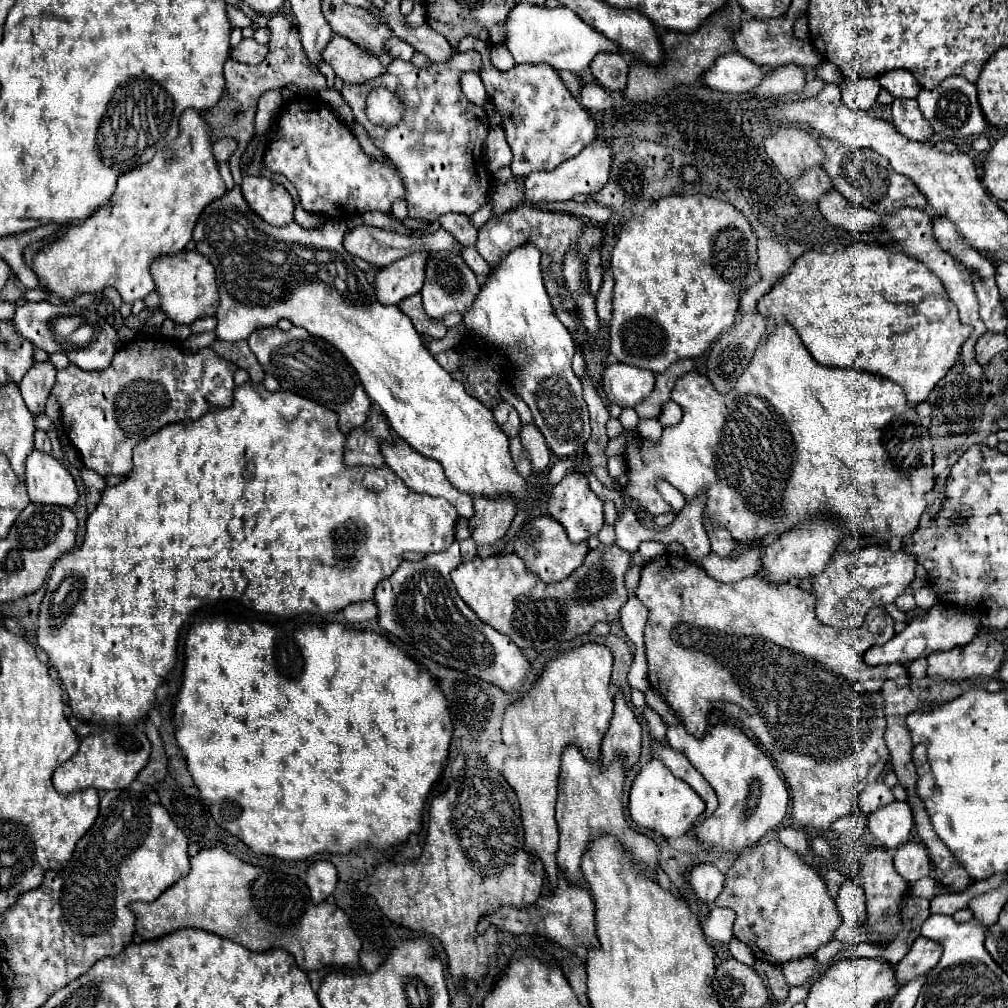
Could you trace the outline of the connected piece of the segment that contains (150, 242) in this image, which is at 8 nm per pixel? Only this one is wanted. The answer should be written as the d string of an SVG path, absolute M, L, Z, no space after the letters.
M187 109L179 119L179 139L173 139L167 147L159 149L149 163L123 173L117 179L117 189L111 195L111 201L99 207L95 215L87 217L83 223L71 225L67 233L49 247L41 249L33 259L33 271L39 277L39 283L59 299L71 299L79 293L97 293L105 287L115 287L127 303L143 299L155 289L155 283L149 277L149 263L161 255L183 251L193 239L195 223L207 203L213 203L225 193L227 189L219 175L219 163L213 155L211 129L195 109Z

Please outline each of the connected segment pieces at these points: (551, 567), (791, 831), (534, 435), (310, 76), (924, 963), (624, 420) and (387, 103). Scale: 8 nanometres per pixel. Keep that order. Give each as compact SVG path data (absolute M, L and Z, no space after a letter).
M539 515L539 517L533 517L527 523L523 523L523 527L519 529L519 535L515 539L513 551L523 561L527 561L527 569L535 571L545 583L551 583L551 581L561 581L567 575L571 575L583 563L589 547L585 541L571 543L565 533L565 527L557 519L553 519L549 515Z
M785 827L779 831L779 841L795 851L799 857L805 857L807 851L809 851L809 845L807 845L807 835L801 831L801 829L795 829L795 827Z
M533 423L521 425L519 439L521 439L523 449L525 449L527 455L529 455L533 473L535 473L535 475L543 473L543 471L547 469L547 465L551 463L551 453L549 453L549 447L547 447L545 437L541 435L541 431L539 431Z
M283 13L271 15L267 29L271 31L271 41L269 41L269 53L259 65L245 65L239 61L233 61L231 57L225 61L225 89L221 99L217 101L215 107L201 111L201 117L211 125L213 129L213 139L223 139L223 137L233 137L239 143L239 155L247 147L249 139L253 137L255 131L255 113L257 113L257 101L265 91L271 89L281 89L287 85L297 85L301 93L305 89L315 91L317 95L327 89L327 79L325 75L307 59L299 31L291 23L291 19Z
M919 935L913 941L909 953L895 965L895 983L897 983L895 987L901 989L909 981L913 981L921 975L927 975L927 971L931 967L935 967L935 963L939 963L939 959L941 959L939 945L923 935Z
M625 407L619 415L619 421L623 425L625 430L633 430L637 427L639 423L639 417L634 408Z
M377 87L377 89L371 89L369 93L371 93L367 97L369 119L385 127L397 125L397 121L401 121L401 115L405 113L405 105L401 103L401 99L387 87Z

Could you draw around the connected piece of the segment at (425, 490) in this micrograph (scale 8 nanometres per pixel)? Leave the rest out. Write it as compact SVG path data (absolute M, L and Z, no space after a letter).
M399 439L397 443L393 443L393 445L383 443L381 453L383 453L387 465L405 481L405 485L407 485L409 489L413 489L413 491L417 491L417 493L423 493L423 495L431 495L431 497L445 497L447 501L451 501L451 503L455 505L455 509L457 509L457 513L459 513L461 517L465 517L465 519L471 519L471 517L473 517L473 497L467 495L467 493L463 493L463 491L459 491L459 489L455 489L455 487L451 485L451 481L447 479L443 467L441 467L435 459L417 453L413 447L409 447L409 445L403 443L401 439Z

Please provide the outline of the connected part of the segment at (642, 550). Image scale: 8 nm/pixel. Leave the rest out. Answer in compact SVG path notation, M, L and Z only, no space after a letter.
M647 541L647 543L641 543L641 545L639 545L639 555L641 555L643 559L647 559L647 561L651 561L651 559L663 555L663 553L667 553L667 547L665 547L663 543Z

